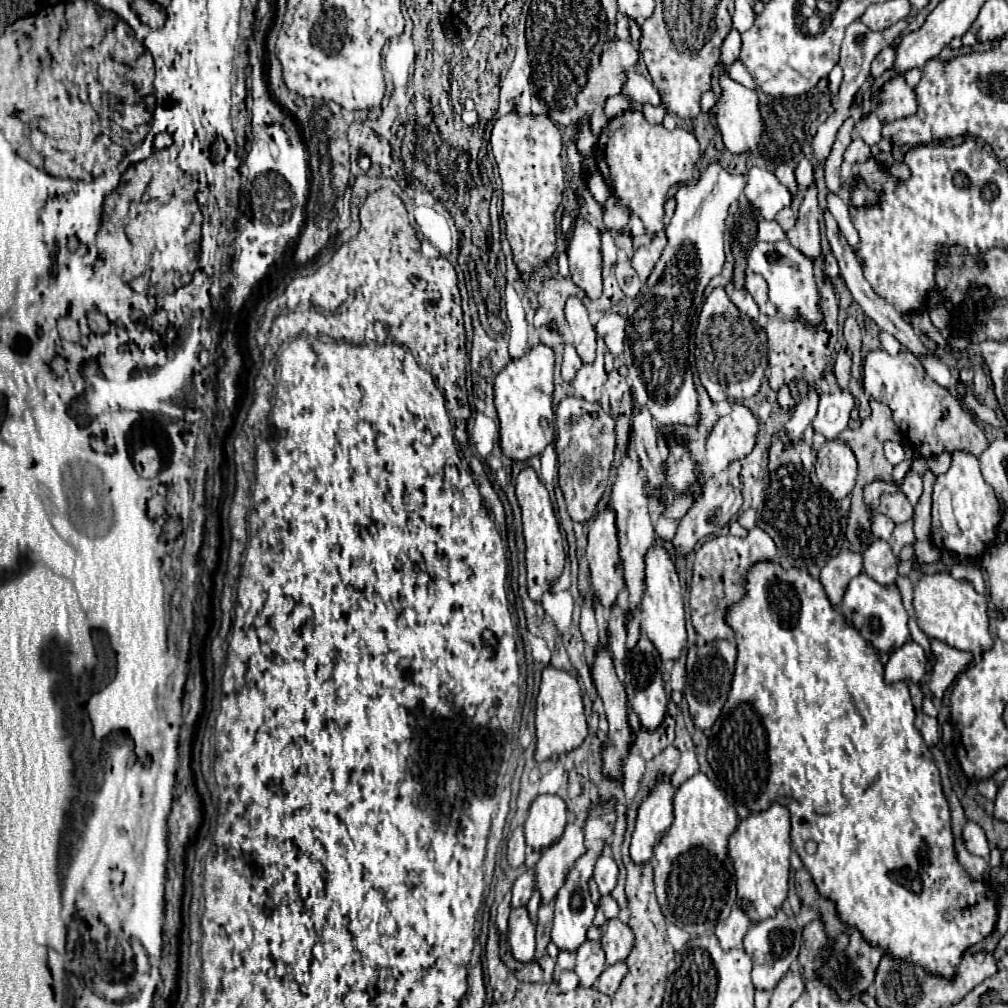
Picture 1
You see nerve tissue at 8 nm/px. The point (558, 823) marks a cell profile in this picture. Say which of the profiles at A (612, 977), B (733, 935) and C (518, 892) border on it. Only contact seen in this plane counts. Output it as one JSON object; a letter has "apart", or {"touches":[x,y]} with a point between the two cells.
{"A":"apart","B":"apart","C":"apart"}

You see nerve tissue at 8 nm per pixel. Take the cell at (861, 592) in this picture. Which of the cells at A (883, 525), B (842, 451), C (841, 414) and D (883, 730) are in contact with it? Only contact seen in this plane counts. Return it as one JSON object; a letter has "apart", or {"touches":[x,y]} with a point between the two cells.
{"A":"apart","B":"apart","C":"apart","D":{"touches":[857,630]}}

